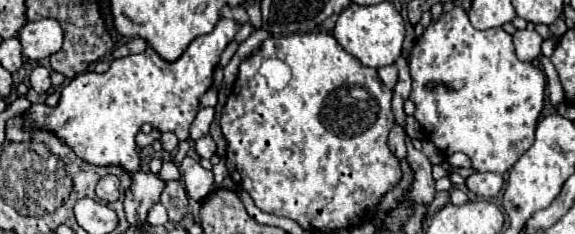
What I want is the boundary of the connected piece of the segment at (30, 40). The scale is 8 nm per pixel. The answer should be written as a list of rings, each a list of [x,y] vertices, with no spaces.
[[[54,18],[28,22],[18,38],[22,42],[22,54],[28,60],[48,58],[62,48],[62,28]]]

